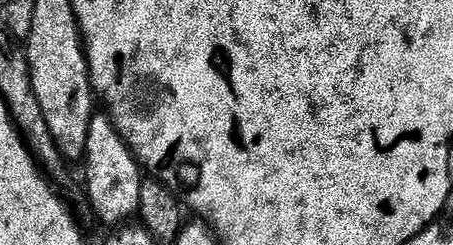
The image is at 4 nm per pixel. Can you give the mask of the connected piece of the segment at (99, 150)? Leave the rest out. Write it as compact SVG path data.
M94 115L87 139L87 151L83 158L85 165L85 193L93 213L108 227L120 227L132 222L140 211L139 195L143 170L129 145L119 135L108 115Z

